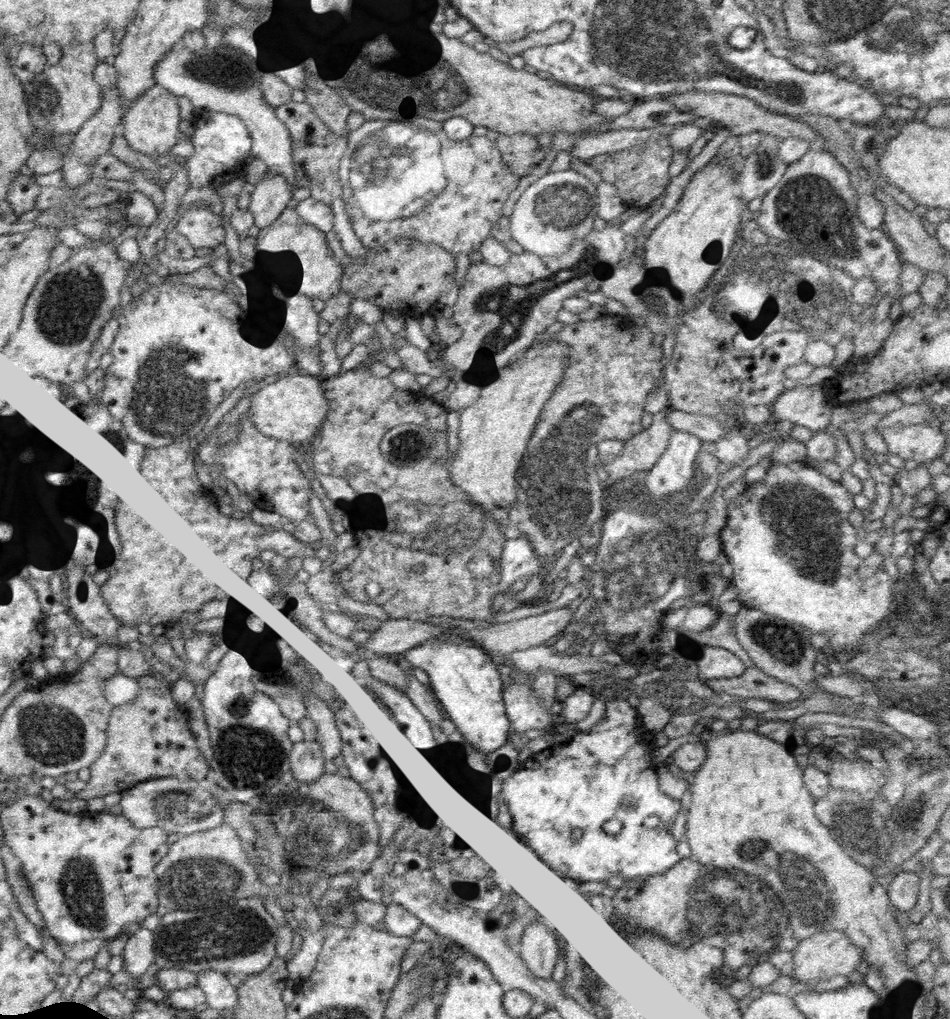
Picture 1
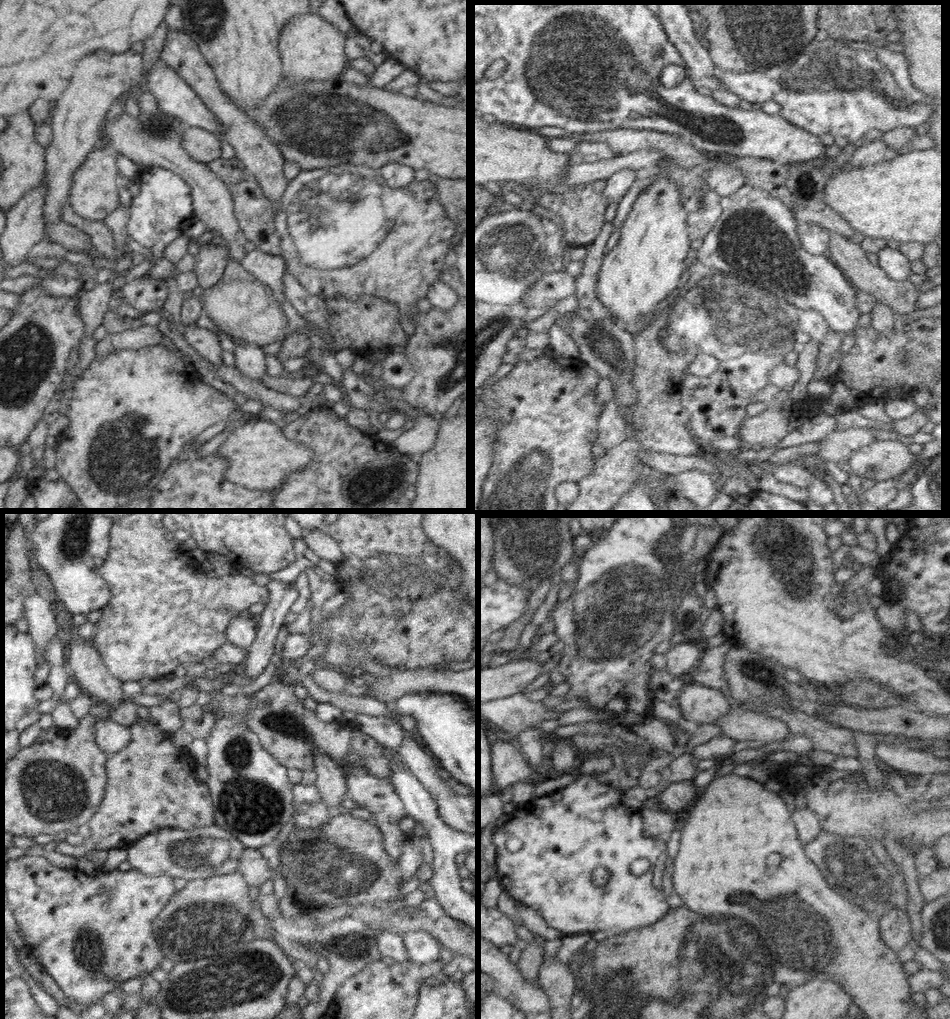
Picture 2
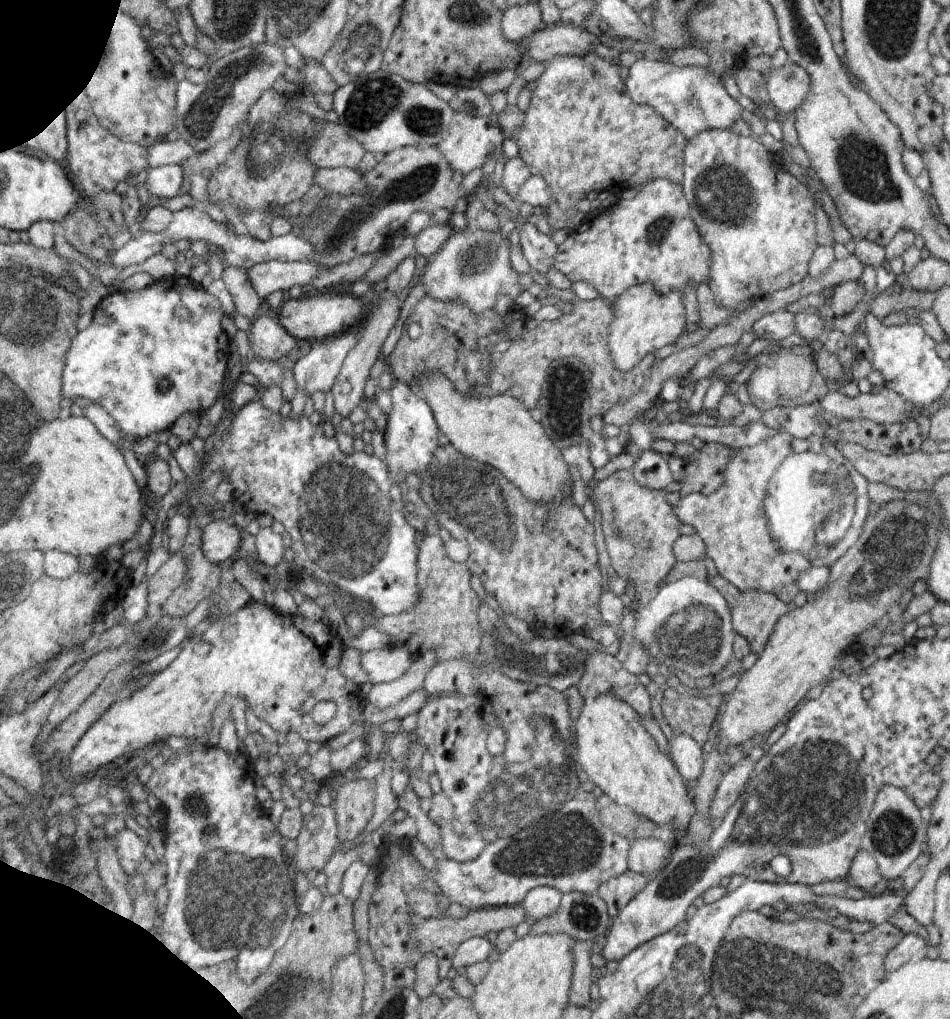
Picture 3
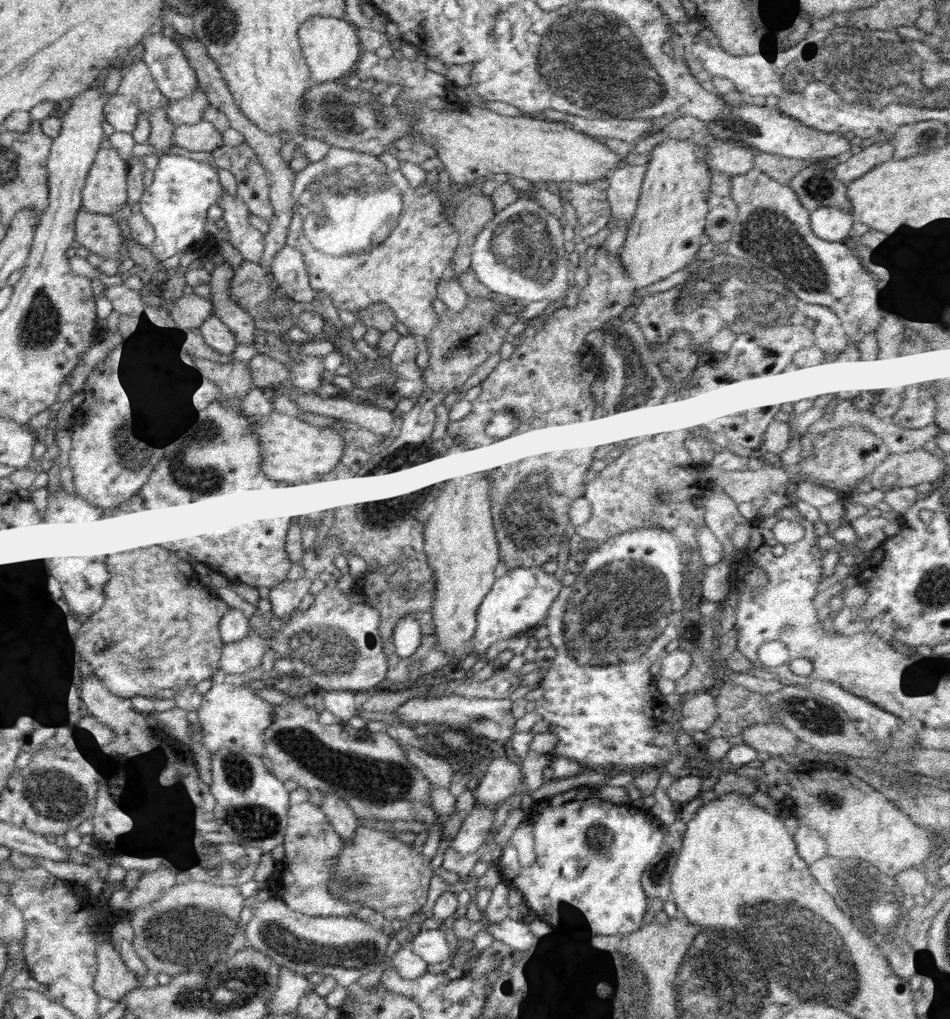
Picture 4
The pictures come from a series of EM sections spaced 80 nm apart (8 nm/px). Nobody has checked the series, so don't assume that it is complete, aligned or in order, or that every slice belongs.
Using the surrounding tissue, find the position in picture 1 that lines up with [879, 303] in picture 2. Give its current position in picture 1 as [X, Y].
[932, 283]

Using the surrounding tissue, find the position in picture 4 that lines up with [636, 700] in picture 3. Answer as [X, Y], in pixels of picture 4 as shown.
[605, 252]

